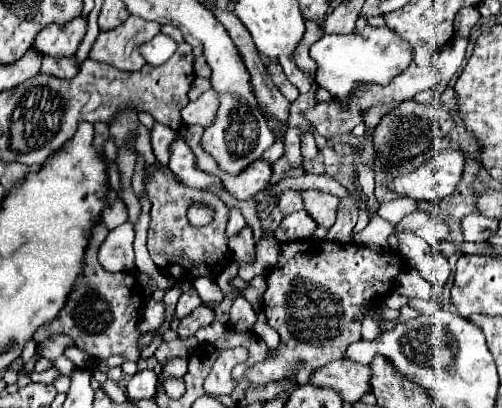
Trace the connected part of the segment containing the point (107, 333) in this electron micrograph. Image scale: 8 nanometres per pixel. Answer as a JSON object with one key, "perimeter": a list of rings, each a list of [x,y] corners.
{"perimeter":[[[101,222],[93,228],[87,256],[85,256],[85,274],[77,280],[67,306],[61,310],[61,314],[45,328],[39,328],[35,332],[35,342],[43,342],[53,334],[69,334],[75,340],[75,346],[87,352],[93,358],[109,358],[115,354],[125,356],[131,362],[137,362],[141,356],[139,350],[139,316],[143,308],[143,288],[137,284],[133,274],[125,272],[107,272],[99,260],[97,252],[103,244],[103,238],[109,234],[107,226]]]}

